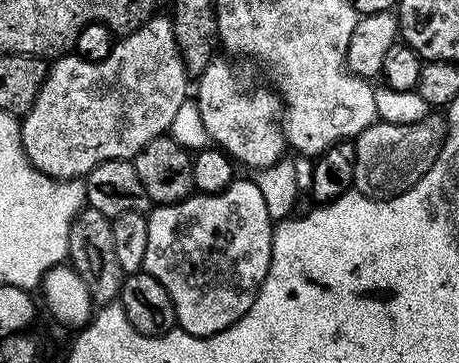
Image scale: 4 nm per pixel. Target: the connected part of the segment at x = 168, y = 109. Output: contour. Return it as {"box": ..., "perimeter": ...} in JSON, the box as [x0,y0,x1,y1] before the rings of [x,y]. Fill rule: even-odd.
{"box":[20,16,190,179],"perimeter":[[[168,16],[142,21],[133,33],[126,33],[114,44],[102,61],[84,61],[76,55],[58,57],[48,66],[45,82],[35,103],[20,118],[21,145],[29,162],[48,177],[81,179],[104,161],[123,161],[137,156],[137,152],[151,139],[164,137],[173,128],[179,107],[190,96],[190,74],[175,43],[173,22]]]}

